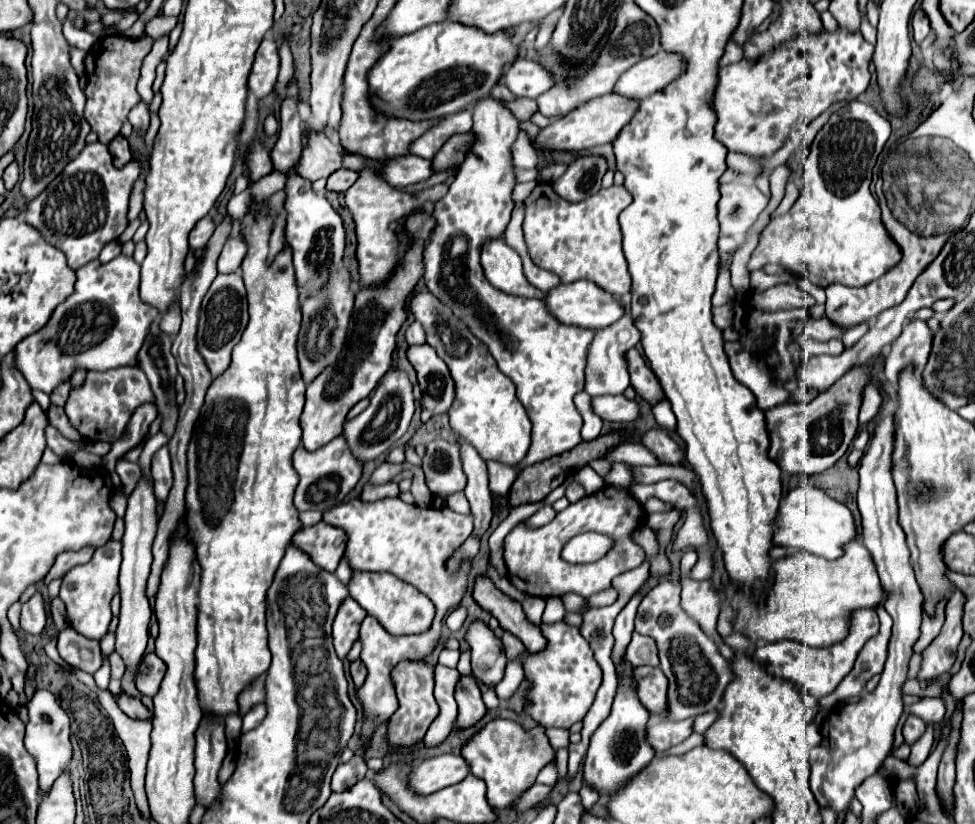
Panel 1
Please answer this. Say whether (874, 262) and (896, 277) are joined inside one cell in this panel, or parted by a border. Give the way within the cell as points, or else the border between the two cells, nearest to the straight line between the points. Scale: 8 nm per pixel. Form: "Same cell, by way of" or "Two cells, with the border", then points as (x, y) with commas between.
Two cells, with the border (841, 284), (852, 287), (864, 286), (876, 280), (885, 272), (888, 272), (899, 262), (902, 256), (901, 249), (896, 240), (891, 238), (883, 224)

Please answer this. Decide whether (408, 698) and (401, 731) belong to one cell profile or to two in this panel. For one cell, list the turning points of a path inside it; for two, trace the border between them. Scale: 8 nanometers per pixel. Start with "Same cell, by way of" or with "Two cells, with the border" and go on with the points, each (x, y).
Same cell, by way of (412, 716)

